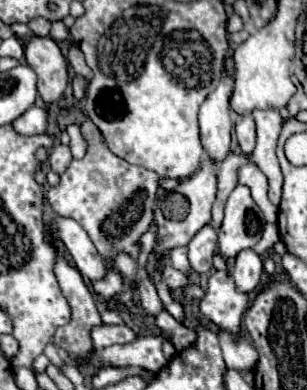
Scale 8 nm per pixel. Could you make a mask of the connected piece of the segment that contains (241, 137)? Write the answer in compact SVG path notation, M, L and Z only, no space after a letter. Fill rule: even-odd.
M244 114L244 116L236 122L234 130L236 130L236 138L238 138L238 144L240 144L242 152L244 152L244 154L252 154L254 144L256 144L256 126L254 126L252 116L250 116L250 114Z

